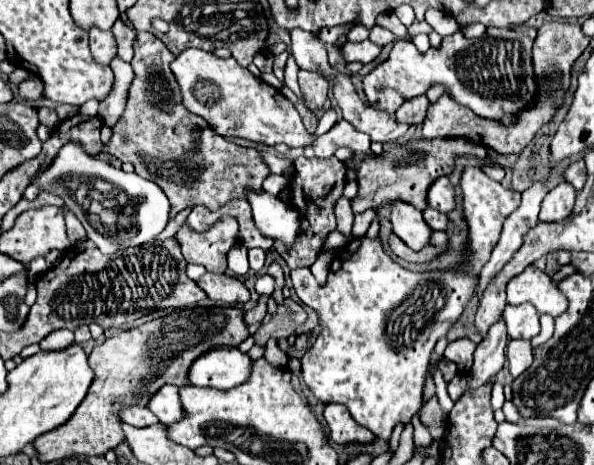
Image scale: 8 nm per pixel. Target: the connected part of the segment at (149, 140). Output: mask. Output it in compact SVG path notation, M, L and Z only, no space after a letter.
M150 33L136 35L132 59L134 81L128 89L126 109L112 127L112 139L102 151L114 155L122 163L130 161L140 177L162 187L172 205L172 217L194 205L216 211L230 199L244 199L248 187L262 189L262 181L270 175L270 169L262 161L258 149L238 147L236 143L226 141L216 135L200 115L194 115L182 105L178 83L170 69L172 61L174 55L160 39Z

